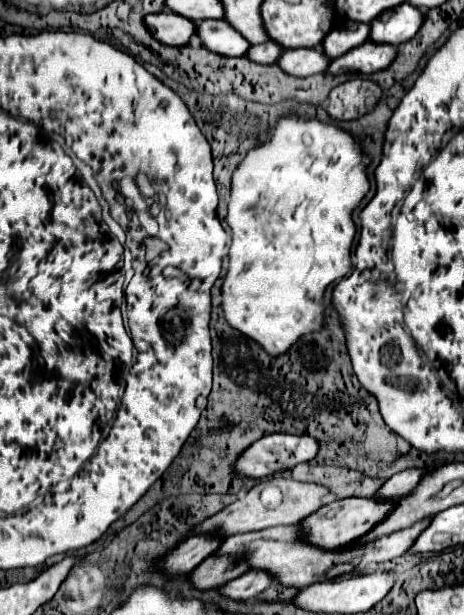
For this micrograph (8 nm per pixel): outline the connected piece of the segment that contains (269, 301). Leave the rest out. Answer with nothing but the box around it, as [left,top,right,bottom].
[223,115,369,355]

